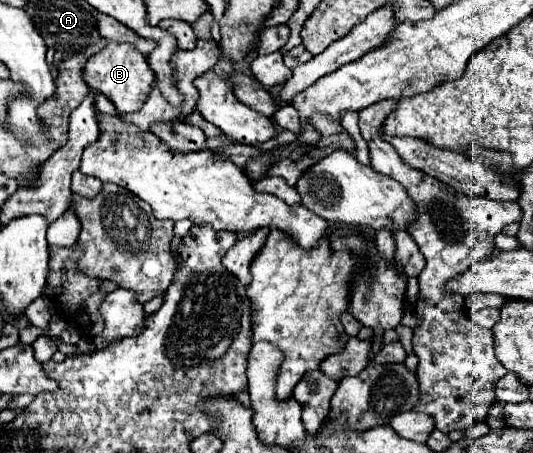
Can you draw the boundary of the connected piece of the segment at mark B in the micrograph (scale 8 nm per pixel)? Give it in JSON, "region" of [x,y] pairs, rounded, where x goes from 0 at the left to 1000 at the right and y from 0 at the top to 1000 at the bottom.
{"region":[[[205,93],[193,110],[174,119],[159,141],[159,177],[167,194],[197,208],[220,238],[223,252],[257,247],[272,230],[283,190],[291,181],[291,159],[280,150],[280,137],[265,115],[235,93]]]}

